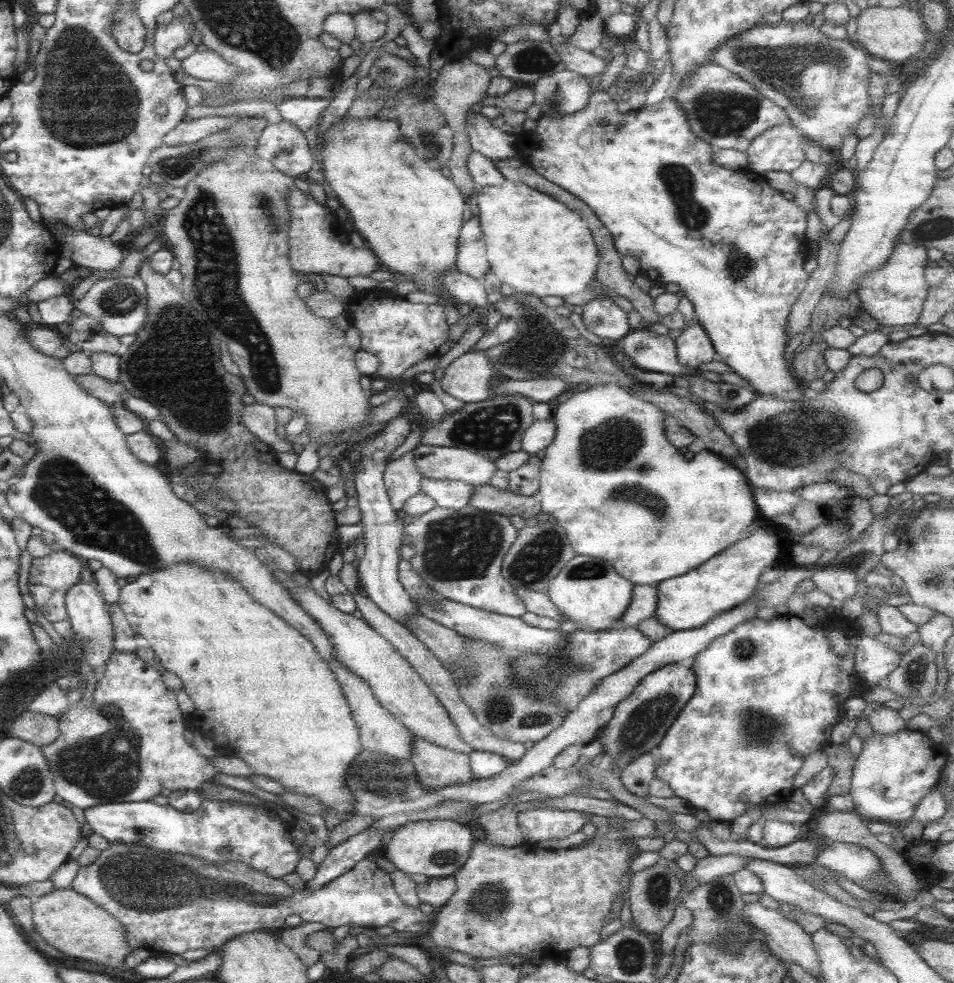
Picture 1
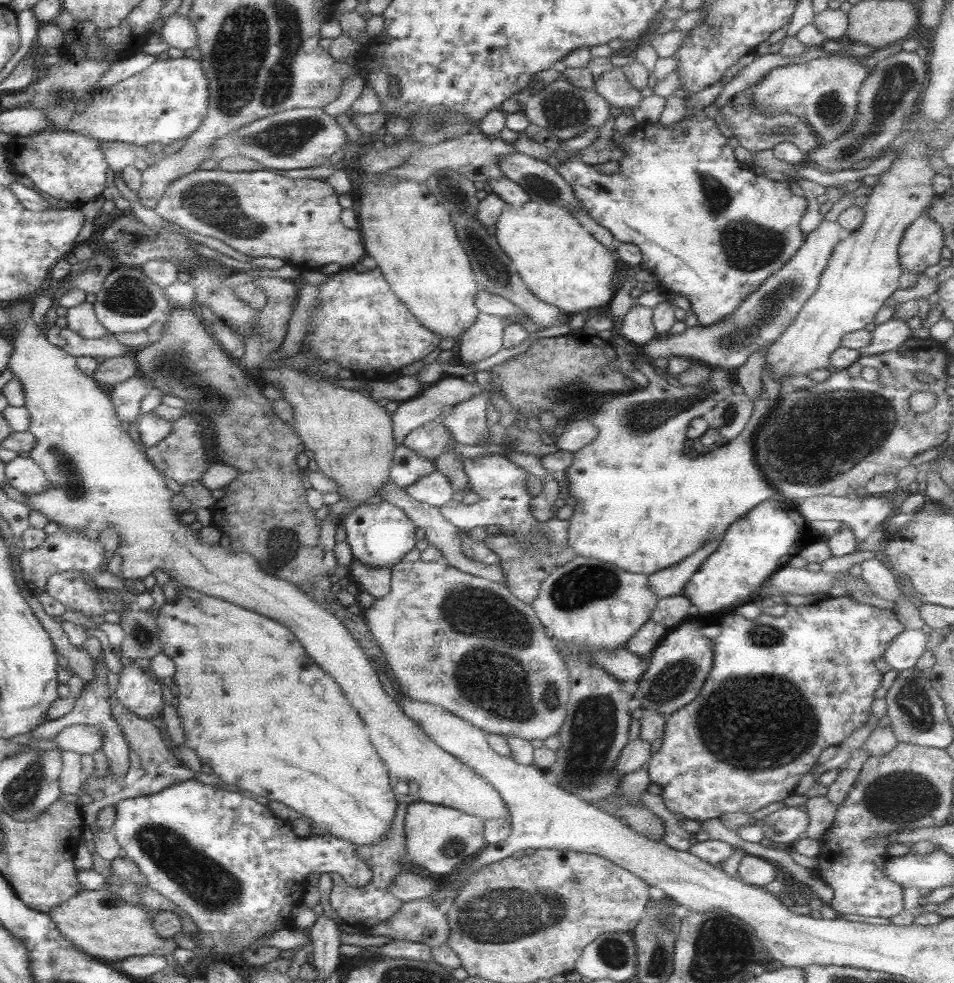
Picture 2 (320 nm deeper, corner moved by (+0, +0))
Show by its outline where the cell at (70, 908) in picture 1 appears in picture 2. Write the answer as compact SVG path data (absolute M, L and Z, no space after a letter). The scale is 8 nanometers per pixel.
M104 886L97 890L81 890L69 900L47 912L57 930L71 944L89 956L103 960L121 960L128 956L163 956L175 950L172 938L161 938L153 928L152 920L141 908L135 908L122 901L114 892Z

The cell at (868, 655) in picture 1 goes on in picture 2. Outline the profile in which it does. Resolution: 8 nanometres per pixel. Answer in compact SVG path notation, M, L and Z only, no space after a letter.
M904 629L885 649L882 655L885 664L897 672L913 668L925 651L927 638L927 634L923 634L920 629Z

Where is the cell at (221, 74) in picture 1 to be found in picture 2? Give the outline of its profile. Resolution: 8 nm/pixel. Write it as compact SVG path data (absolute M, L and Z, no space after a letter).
M177 11L165 17L159 35L161 40L171 48L179 48L183 51L196 47L196 34L192 22L187 15L179 15Z

